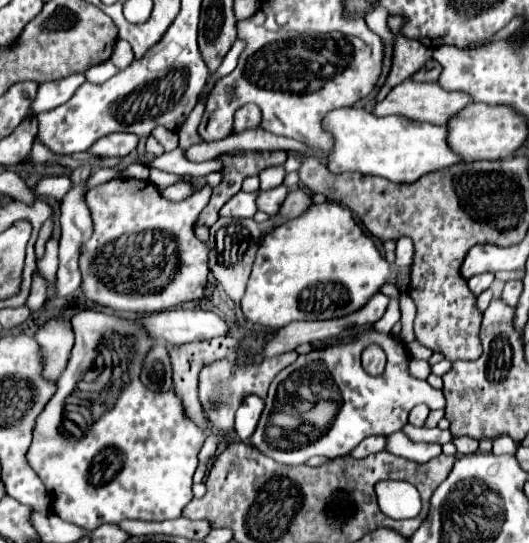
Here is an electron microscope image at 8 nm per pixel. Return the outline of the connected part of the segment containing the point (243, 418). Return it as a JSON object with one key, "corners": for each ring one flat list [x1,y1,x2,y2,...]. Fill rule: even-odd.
{"corners":[[247,395,243,399,243,403,241,403,241,407,237,409,237,415,235,415,235,431,237,431,241,441,245,441,245,443,249,441,251,433,257,427,261,411,263,411,263,399,261,397]]}

